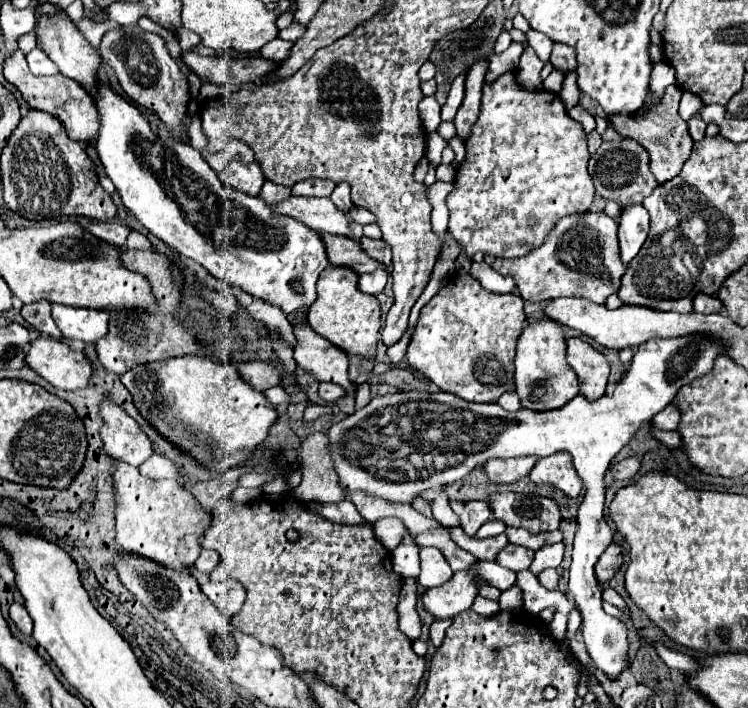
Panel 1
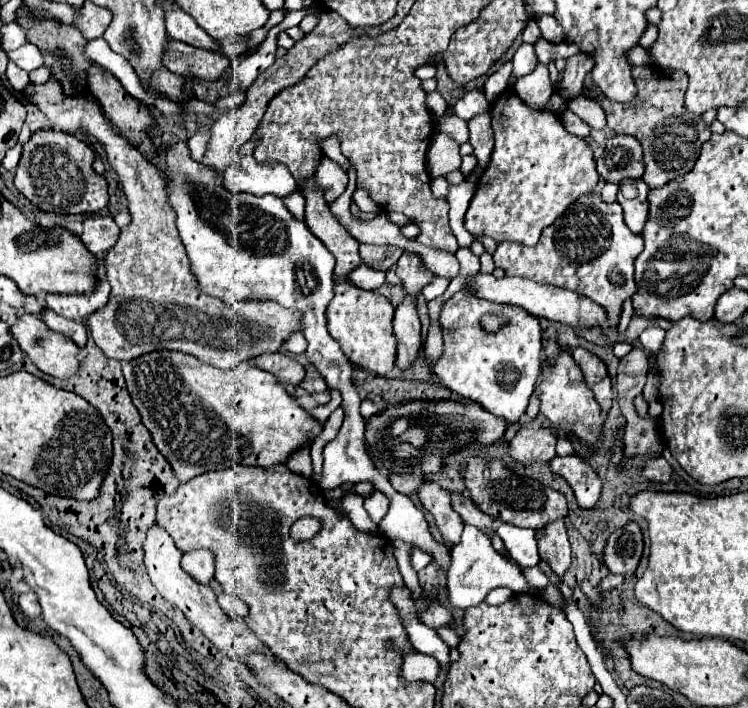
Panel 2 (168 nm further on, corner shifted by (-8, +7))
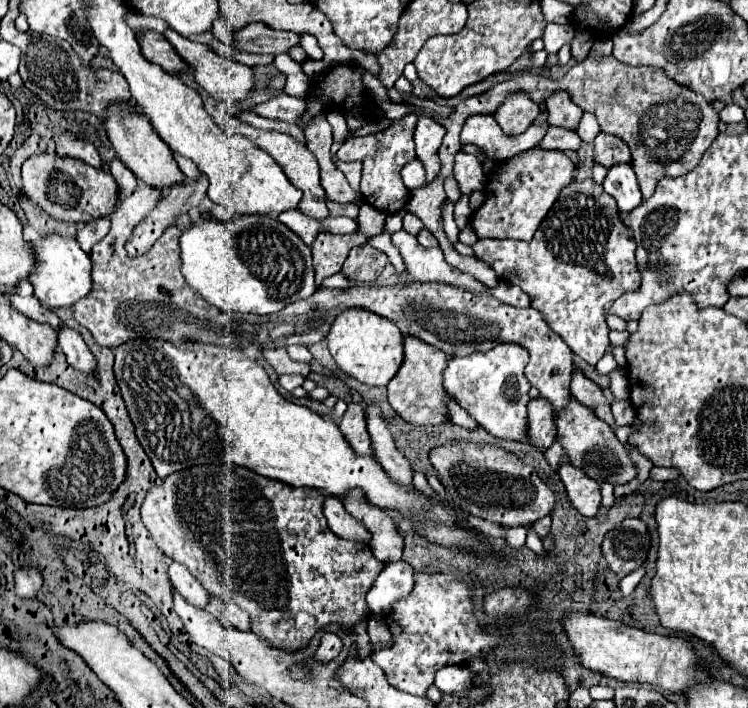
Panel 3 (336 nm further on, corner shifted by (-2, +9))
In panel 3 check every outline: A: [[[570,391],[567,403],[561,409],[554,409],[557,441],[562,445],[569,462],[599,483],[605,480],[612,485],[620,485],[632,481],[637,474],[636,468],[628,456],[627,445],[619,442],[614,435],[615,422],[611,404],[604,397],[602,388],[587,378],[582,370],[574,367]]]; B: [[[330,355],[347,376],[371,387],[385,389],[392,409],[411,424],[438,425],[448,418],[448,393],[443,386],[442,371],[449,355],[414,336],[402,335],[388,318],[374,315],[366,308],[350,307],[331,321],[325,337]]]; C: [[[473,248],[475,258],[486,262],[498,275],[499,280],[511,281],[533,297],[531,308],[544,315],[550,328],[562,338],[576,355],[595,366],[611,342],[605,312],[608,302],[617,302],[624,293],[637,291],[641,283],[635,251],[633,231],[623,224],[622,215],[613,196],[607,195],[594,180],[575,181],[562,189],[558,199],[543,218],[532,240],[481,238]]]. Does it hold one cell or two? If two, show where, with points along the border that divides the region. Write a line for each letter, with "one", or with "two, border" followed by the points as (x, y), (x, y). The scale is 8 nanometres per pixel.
A: two, border (571, 392), (579, 401), (589, 407), (613, 428)
B: two, border (403, 335), (402, 361), (387, 382), (385, 389)
C: one

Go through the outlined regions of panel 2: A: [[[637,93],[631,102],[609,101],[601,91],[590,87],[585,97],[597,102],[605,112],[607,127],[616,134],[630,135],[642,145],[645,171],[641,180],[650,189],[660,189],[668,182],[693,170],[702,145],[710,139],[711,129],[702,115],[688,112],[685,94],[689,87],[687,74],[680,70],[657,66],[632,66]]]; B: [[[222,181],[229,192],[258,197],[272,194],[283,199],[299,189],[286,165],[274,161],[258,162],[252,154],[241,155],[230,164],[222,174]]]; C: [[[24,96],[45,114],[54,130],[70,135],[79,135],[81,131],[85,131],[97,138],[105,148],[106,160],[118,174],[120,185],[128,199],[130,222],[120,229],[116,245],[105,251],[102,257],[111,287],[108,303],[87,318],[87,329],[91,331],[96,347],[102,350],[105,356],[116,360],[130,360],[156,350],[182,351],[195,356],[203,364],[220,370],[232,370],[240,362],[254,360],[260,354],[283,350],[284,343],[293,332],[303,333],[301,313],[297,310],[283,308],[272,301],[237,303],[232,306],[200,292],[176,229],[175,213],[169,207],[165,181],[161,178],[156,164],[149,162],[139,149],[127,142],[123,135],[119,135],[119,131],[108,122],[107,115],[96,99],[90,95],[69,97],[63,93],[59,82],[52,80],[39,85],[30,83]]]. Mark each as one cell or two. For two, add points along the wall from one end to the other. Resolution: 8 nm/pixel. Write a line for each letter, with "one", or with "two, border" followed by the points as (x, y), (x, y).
A: one
B: one
C: one

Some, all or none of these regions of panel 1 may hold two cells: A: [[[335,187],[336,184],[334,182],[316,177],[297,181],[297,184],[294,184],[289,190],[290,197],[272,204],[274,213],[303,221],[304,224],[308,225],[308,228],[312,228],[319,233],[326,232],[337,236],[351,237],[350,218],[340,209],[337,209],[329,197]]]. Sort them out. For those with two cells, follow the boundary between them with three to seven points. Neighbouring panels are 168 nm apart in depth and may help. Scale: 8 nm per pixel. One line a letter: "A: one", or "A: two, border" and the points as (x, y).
A: two, border (290, 193), (308, 196), (328, 196)

